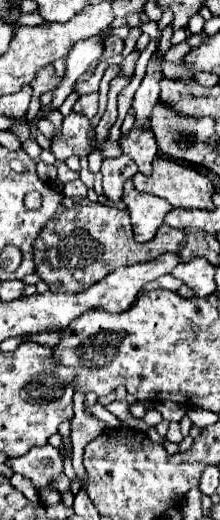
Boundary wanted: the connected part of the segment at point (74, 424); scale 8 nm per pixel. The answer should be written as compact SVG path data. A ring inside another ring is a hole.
M85 394L73 395L74 416L71 420L71 444L73 444L73 468L75 468L77 478L81 478L81 474L85 474L85 468L83 468L85 444L95 440L107 428L105 422L97 420L85 412L84 403Z

